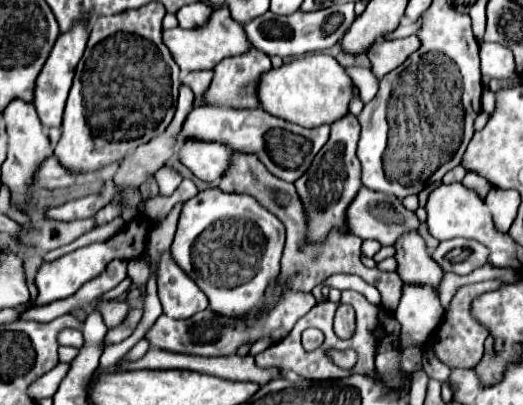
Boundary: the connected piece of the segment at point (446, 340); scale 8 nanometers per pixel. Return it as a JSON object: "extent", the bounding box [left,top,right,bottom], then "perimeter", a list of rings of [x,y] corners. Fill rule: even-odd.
{"extent":[436,280,504,368],"perimeter":[[[488,280],[488,282],[478,282],[478,284],[470,284],[470,286],[462,286],[462,290],[458,290],[458,294],[454,296],[454,302],[450,306],[450,310],[444,314],[444,320],[440,322],[440,326],[436,328],[436,356],[442,358],[442,362],[446,362],[450,368],[454,366],[474,366],[480,362],[482,354],[484,354],[484,340],[490,334],[488,328],[484,324],[480,324],[474,314],[472,314],[472,302],[474,298],[478,298],[480,294],[498,290],[500,286],[504,286],[502,280]]]}

